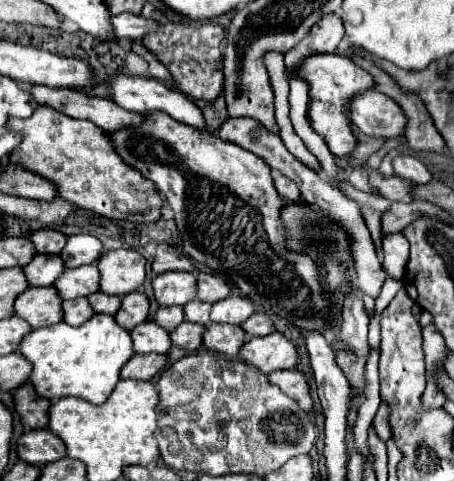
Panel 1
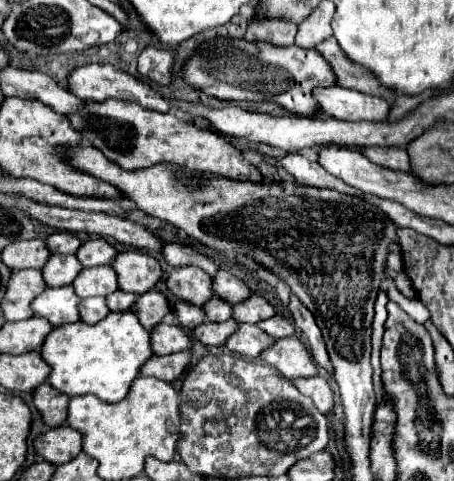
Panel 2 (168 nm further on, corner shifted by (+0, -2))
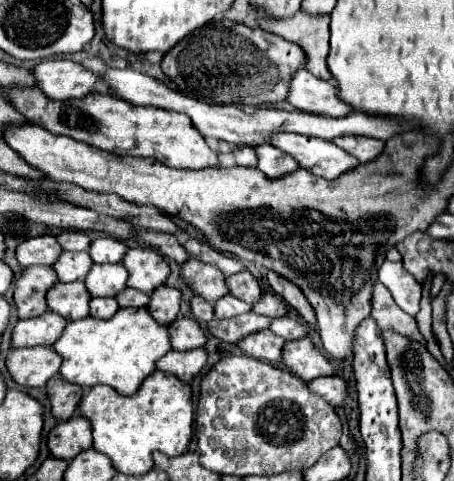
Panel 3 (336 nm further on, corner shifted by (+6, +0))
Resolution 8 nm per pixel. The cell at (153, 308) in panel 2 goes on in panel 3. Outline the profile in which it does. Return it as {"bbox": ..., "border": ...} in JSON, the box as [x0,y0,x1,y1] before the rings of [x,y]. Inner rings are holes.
{"bbox":[148,286,182,324],"border":[[[160,286],[158,290],[152,292],[152,302],[148,304],[148,310],[152,318],[160,324],[172,324],[180,312],[180,302],[182,302],[182,292],[170,286]]]}

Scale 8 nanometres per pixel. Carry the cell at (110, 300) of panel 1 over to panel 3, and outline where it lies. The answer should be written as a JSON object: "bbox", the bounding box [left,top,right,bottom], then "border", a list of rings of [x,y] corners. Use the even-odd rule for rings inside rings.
{"bbox":[116,288,150,308],"border":[[[126,288],[122,290],[116,300],[120,302],[120,308],[126,308],[126,306],[136,306],[136,308],[144,308],[148,306],[150,302],[150,294],[144,294],[140,290],[134,290],[134,288]]]}

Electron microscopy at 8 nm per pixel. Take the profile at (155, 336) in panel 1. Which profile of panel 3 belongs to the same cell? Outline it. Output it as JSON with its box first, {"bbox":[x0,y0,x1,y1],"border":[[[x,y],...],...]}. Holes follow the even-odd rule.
{"bbox":[170,316,206,350],"border":[[[178,316],[176,322],[170,324],[172,330],[172,348],[174,350],[194,350],[202,348],[206,344],[206,332],[204,328],[188,316]]]}

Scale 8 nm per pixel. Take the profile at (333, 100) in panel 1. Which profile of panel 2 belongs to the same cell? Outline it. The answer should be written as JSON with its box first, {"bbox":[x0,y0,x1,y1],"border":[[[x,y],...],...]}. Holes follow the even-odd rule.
{"bbox":[184,38,336,116],"border":[[[216,38],[202,50],[194,52],[184,68],[184,76],[194,88],[208,96],[220,100],[272,100],[298,116],[316,116],[320,112],[312,94],[314,88],[336,86],[334,70],[318,50],[304,50],[298,46],[278,48],[238,38]]]}

